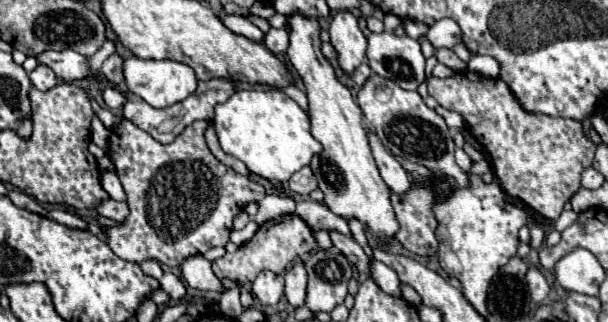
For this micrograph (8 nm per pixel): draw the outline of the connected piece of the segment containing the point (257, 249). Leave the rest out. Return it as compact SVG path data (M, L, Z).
M286 214L276 220L270 220L258 228L254 238L246 244L242 244L234 254L226 254L220 260L212 262L212 270L220 280L230 278L234 282L246 284L252 282L258 272L262 270L272 270L276 274L284 274L284 270L290 266L290 262L296 256L302 256L306 252L318 250L318 242L310 230L310 226L296 214Z

